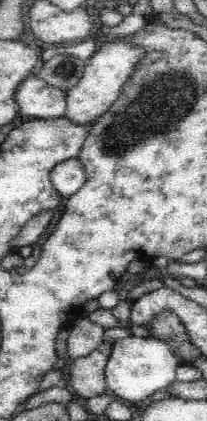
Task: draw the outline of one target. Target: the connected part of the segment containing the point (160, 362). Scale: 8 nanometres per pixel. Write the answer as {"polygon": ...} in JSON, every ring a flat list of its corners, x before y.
{"polygon":[[132,334,111,342,110,359,105,367,105,382,118,398,128,404,128,401,142,401,156,391,168,388,177,380,176,369,178,360,165,341,152,336,138,337]]}

